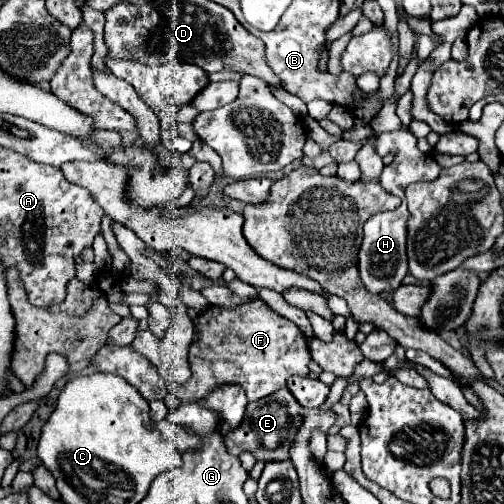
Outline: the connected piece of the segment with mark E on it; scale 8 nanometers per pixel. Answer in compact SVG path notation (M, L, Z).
M282 388L258 402L250 402L246 408L246 418L242 420L242 424L236 430L230 430L230 434L226 436L226 448L230 454L238 456L244 450L250 450L258 460L270 462L270 460L284 460L290 458L288 450L292 446L292 440L298 432L300 426L300 404L296 402L296 398L290 394L288 388Z

